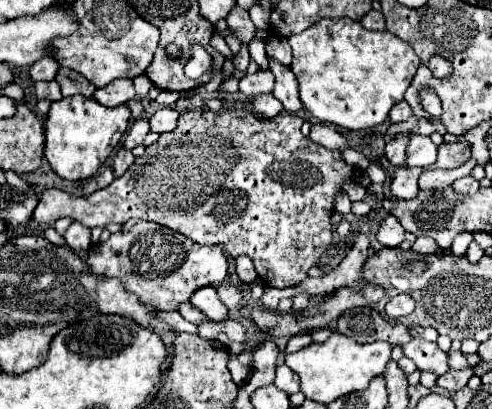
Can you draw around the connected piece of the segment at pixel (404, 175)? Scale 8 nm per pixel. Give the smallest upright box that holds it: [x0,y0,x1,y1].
[390,168,422,200]

